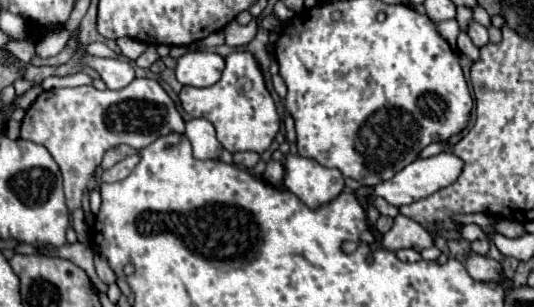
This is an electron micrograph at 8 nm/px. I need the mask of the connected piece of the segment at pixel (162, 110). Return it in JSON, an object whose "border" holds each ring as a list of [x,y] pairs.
{"border":[[[134,79],[120,91],[98,91],[94,85],[44,91],[22,119],[22,139],[44,145],[64,177],[66,205],[70,211],[82,205],[84,191],[92,191],[92,173],[104,153],[116,145],[142,149],[168,133],[182,133],[184,119],[174,101],[154,79]]]}

